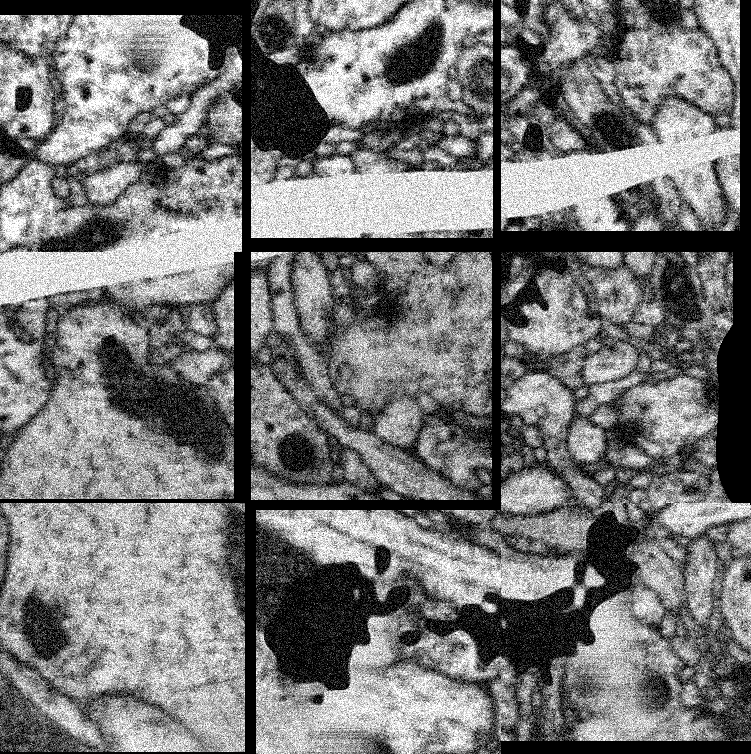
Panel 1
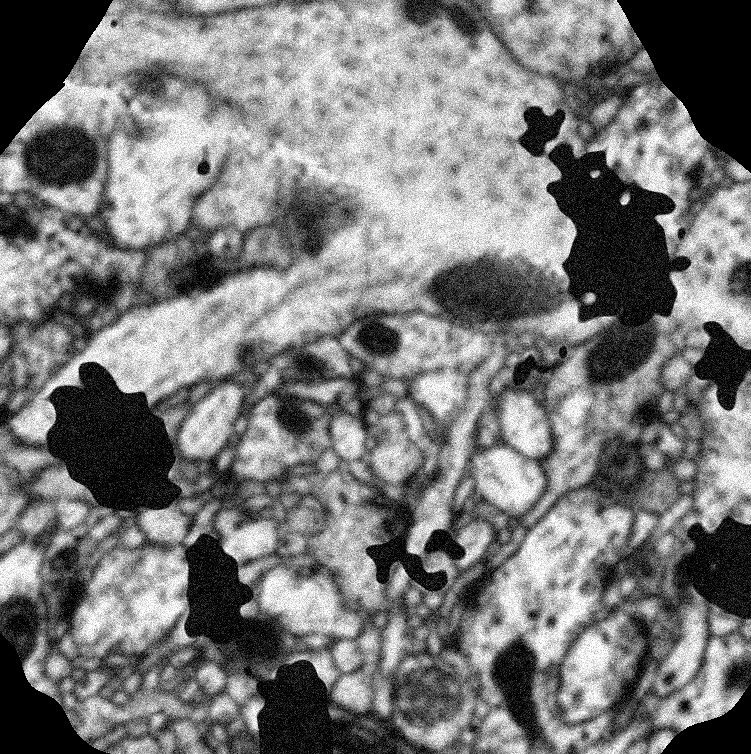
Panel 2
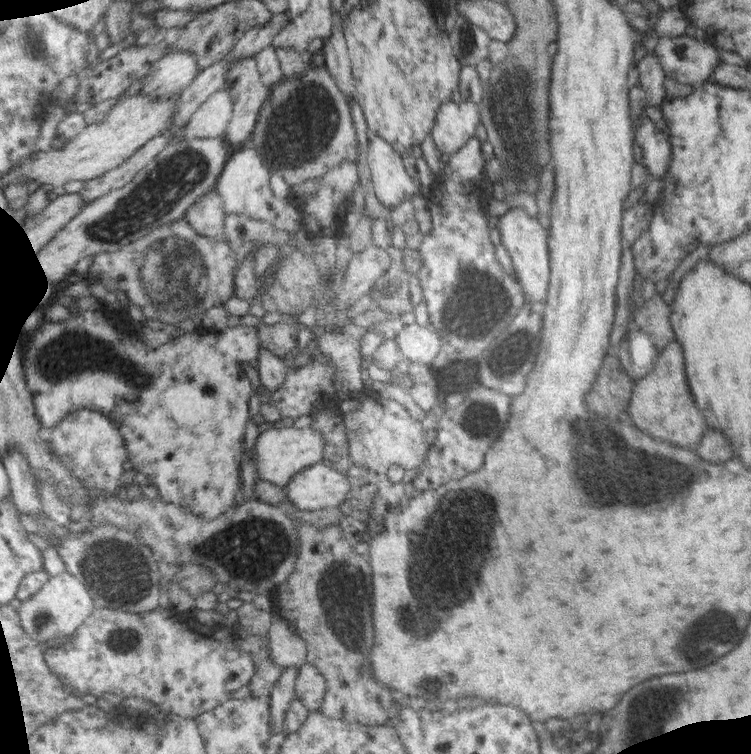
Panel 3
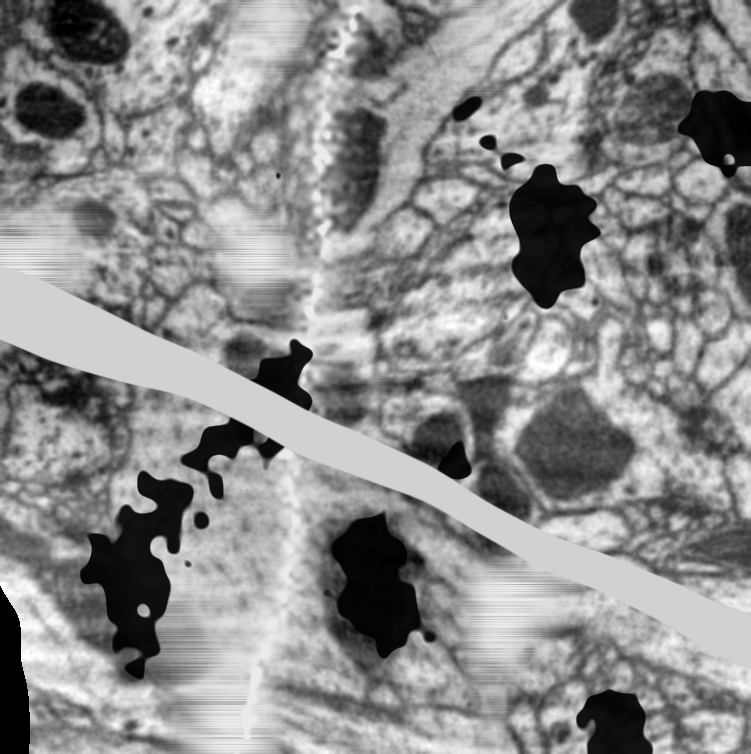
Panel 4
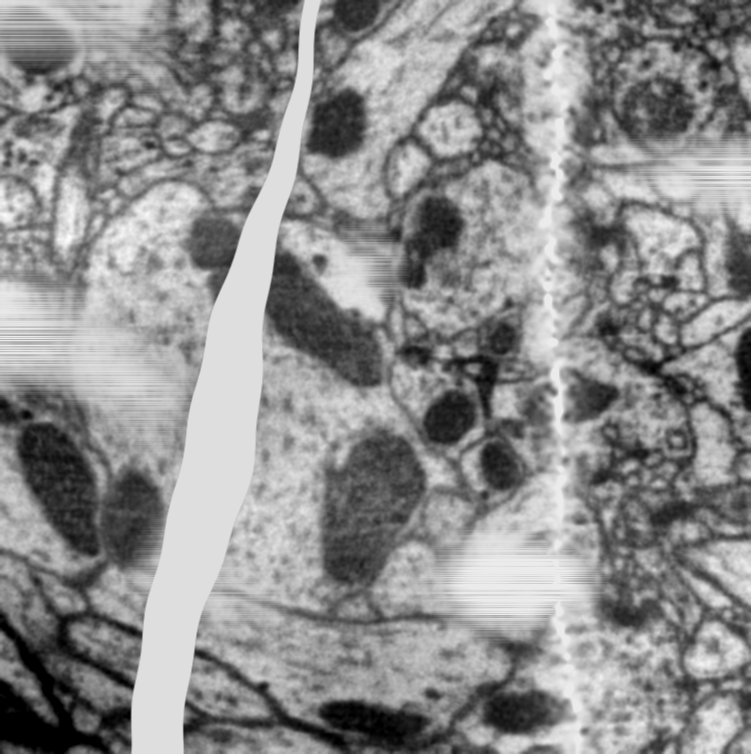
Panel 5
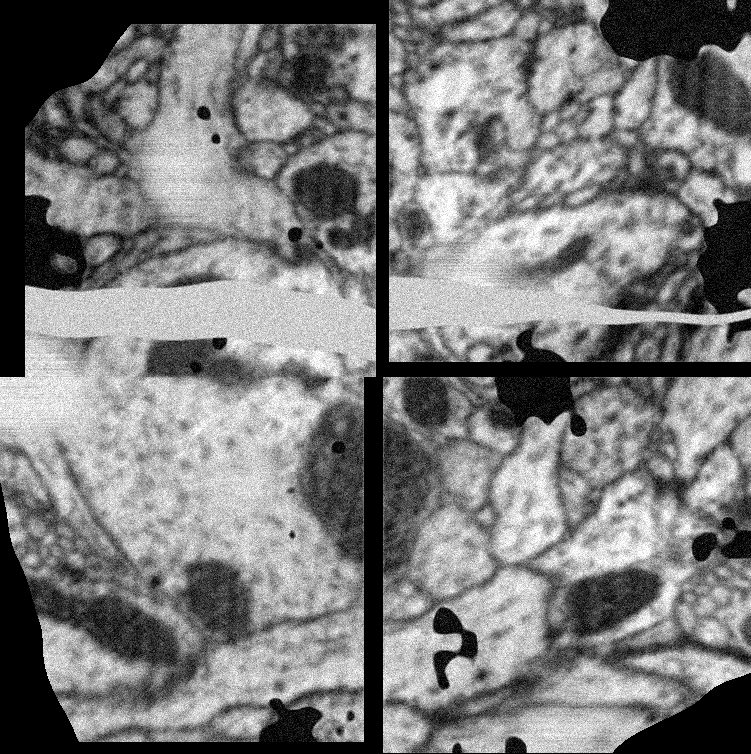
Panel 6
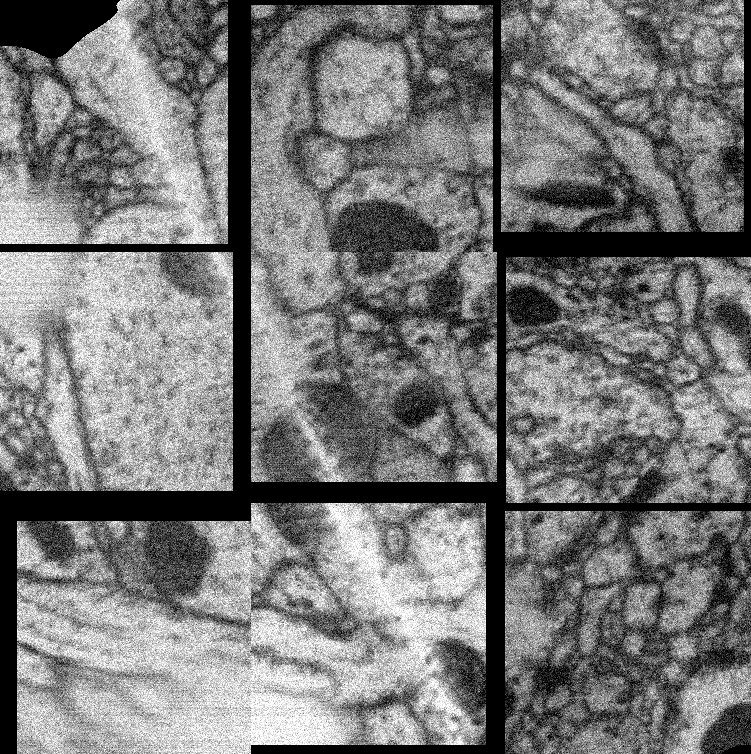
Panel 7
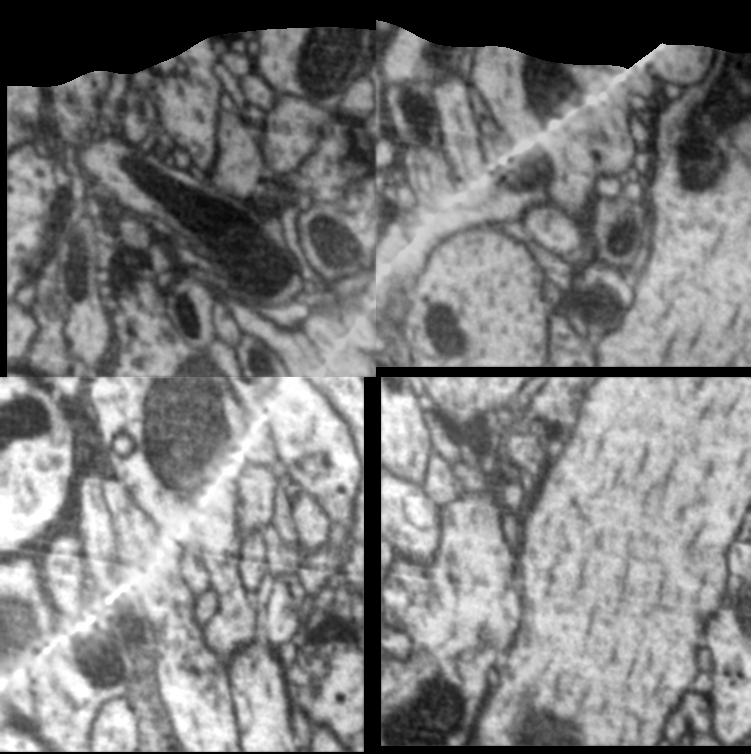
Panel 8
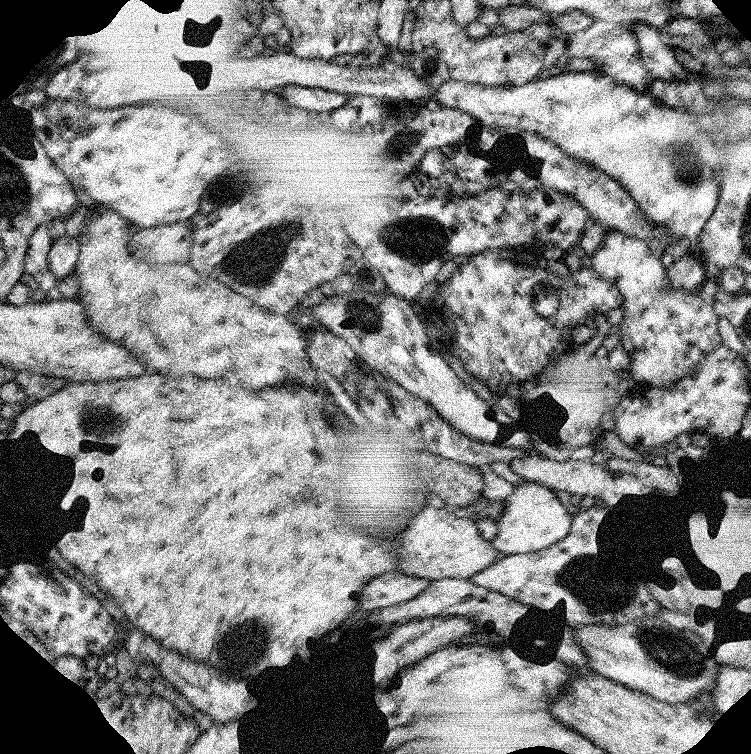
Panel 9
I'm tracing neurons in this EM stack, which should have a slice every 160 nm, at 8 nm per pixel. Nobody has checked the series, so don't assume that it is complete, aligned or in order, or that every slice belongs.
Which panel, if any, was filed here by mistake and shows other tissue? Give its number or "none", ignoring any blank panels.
8

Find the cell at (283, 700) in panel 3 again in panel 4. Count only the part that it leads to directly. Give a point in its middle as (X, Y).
(161, 190)

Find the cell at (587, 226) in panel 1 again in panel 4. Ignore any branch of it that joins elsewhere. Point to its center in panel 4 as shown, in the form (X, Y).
(702, 181)

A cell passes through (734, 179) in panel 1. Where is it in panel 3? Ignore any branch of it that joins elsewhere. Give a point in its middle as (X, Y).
(168, 78)

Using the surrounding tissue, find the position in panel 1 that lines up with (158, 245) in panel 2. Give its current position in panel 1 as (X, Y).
(436, 669)

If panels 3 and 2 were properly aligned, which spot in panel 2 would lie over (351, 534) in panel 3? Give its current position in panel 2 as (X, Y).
(558, 388)

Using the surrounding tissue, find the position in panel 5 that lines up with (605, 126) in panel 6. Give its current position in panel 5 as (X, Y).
(677, 323)

